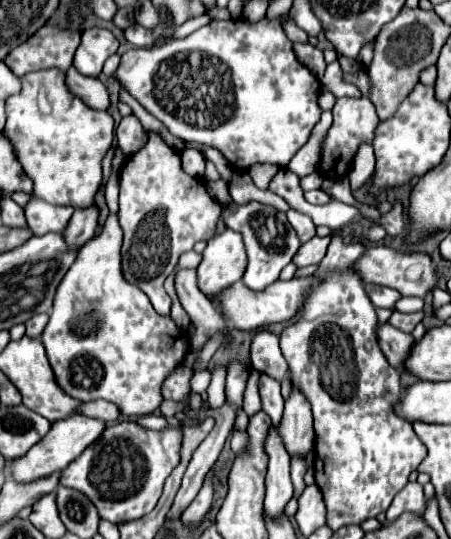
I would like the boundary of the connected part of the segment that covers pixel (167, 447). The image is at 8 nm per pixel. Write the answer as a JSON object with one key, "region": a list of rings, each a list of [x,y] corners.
{"region":[[[121,421],[105,427],[101,437],[91,443],[79,459],[69,463],[59,477],[59,485],[77,489],[97,507],[101,519],[125,523],[147,515],[161,497],[163,485],[171,471],[181,463],[181,425],[163,431],[145,429],[135,421]]]}

